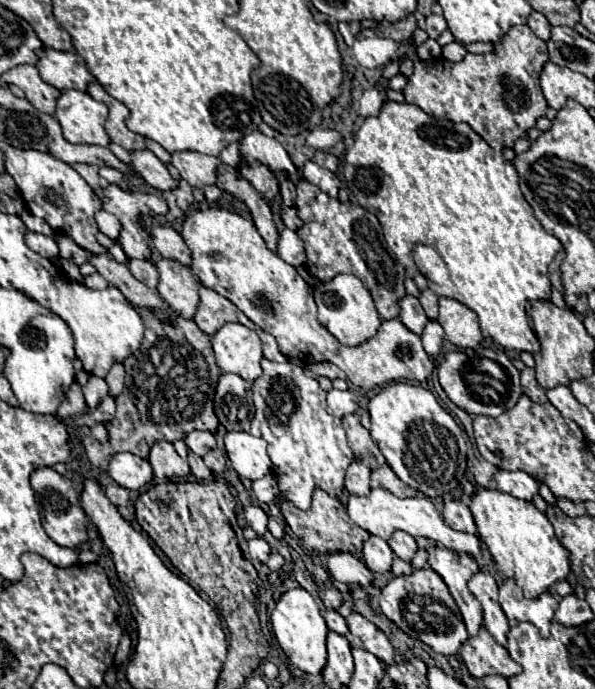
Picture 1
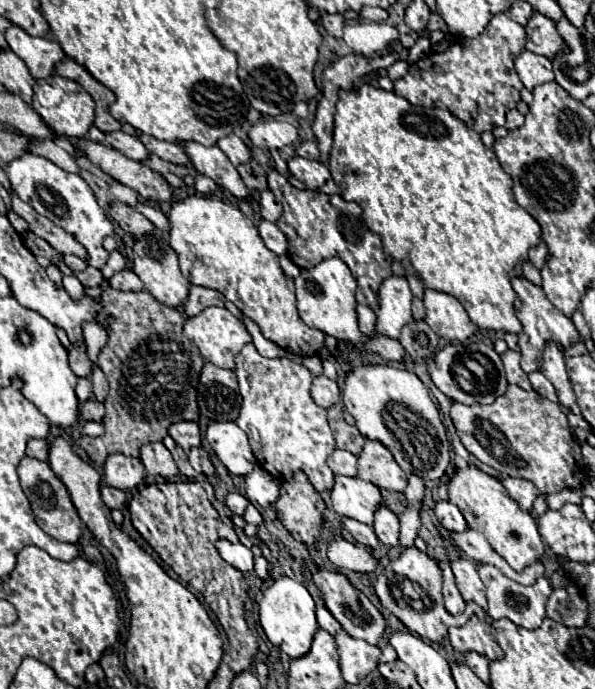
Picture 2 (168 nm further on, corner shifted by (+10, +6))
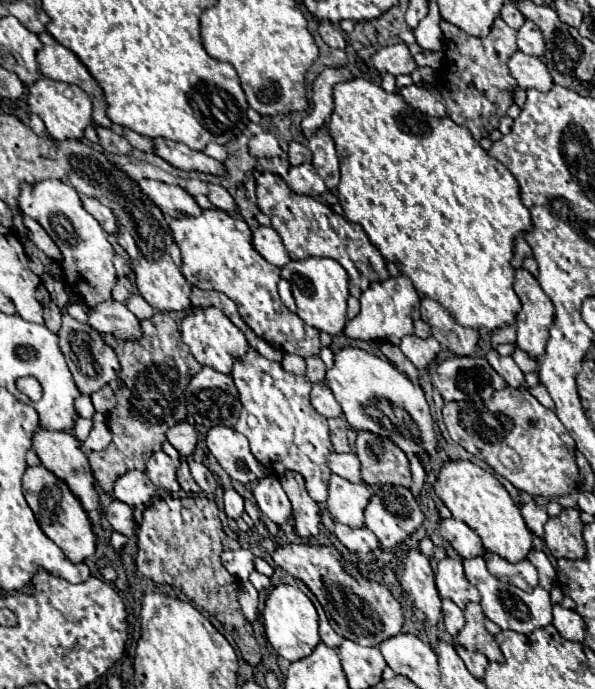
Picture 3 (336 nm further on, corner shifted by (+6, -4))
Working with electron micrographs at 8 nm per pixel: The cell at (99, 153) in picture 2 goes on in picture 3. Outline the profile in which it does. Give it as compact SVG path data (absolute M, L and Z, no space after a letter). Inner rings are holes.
M144 178L138 182L138 186L166 216L182 218L200 214L200 206L194 202L194 198L176 184L164 184L158 180Z

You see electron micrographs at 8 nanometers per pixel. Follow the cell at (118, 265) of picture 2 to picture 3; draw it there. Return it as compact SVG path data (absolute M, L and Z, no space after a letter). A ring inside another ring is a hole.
M120 276L118 282L116 282L116 286L112 288L112 298L118 300L118 302L126 302L126 298L130 298L132 292L134 292L132 282L126 276Z

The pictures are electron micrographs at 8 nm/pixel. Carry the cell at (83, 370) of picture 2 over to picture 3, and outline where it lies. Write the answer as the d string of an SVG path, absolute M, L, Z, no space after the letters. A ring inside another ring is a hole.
M62 310L62 328L58 332L58 338L60 338L60 350L64 352L68 368L70 368L70 372L74 376L74 382L76 382L76 386L82 394L90 396L92 392L100 390L104 384L108 384L110 380L116 378L116 374L120 370L120 364L116 360L116 354L112 352L112 348L108 348L104 344L100 332L92 330L90 326L80 324L66 310Z

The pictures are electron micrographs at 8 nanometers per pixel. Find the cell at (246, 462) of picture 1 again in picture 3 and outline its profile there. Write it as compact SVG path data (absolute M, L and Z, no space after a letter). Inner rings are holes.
M210 428L206 434L206 446L232 480L242 484L254 484L266 476L264 466L250 452L248 438L234 428Z

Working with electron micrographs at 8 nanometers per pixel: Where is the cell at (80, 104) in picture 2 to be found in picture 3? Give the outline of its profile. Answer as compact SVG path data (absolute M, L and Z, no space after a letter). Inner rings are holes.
M42 76L36 84L28 86L28 108L32 114L40 116L46 124L46 130L54 140L80 140L84 138L84 128L92 124L92 102L90 96L72 84L56 82Z

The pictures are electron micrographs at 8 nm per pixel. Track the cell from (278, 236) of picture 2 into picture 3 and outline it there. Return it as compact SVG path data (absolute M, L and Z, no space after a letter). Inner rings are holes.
M258 226L252 234L252 244L270 264L274 264L278 268L284 268L290 262L290 256L274 228Z

